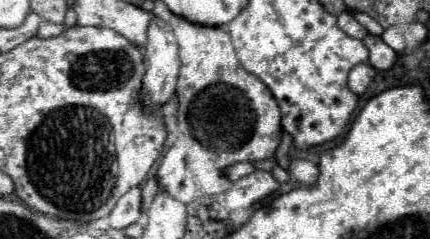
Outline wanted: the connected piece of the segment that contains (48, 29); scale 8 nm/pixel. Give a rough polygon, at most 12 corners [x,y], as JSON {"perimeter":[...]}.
{"perimeter":[[43,22],[37,36],[51,38],[67,30],[65,24]]}

